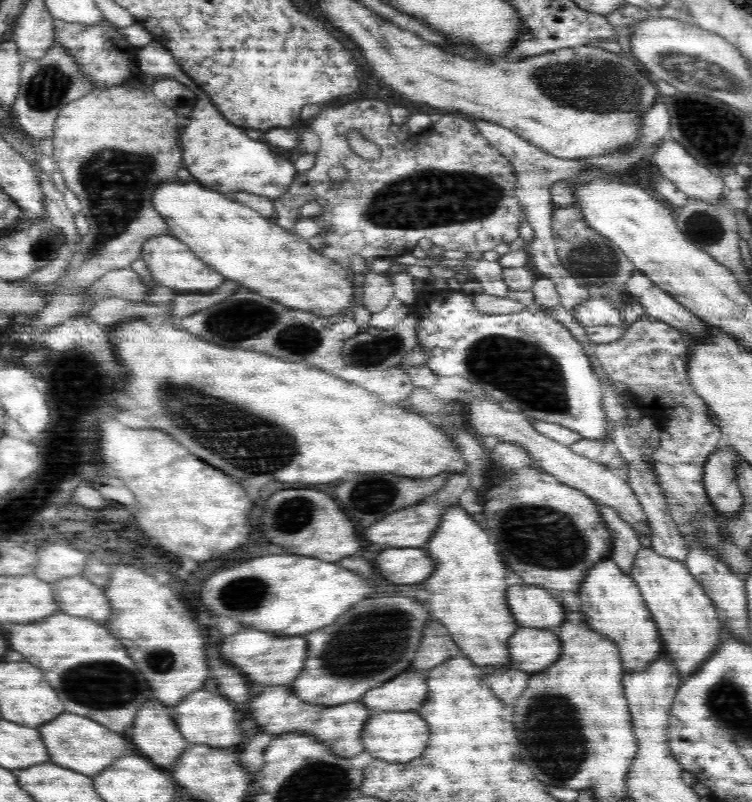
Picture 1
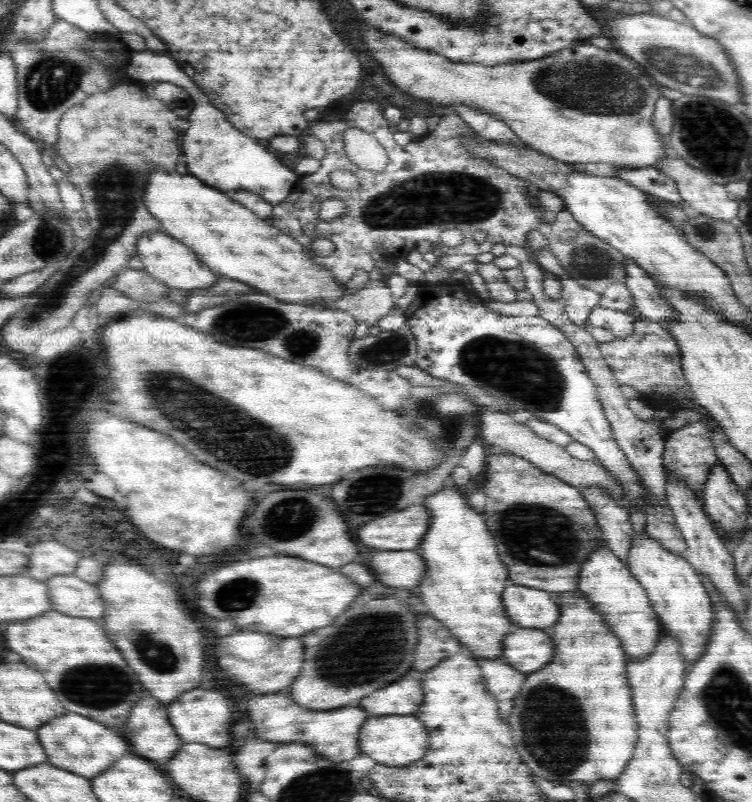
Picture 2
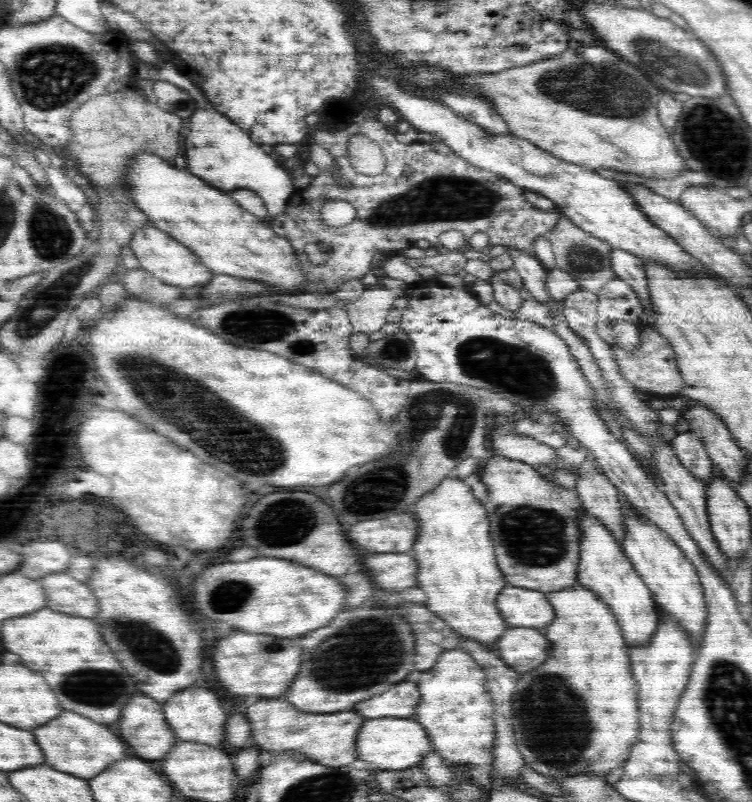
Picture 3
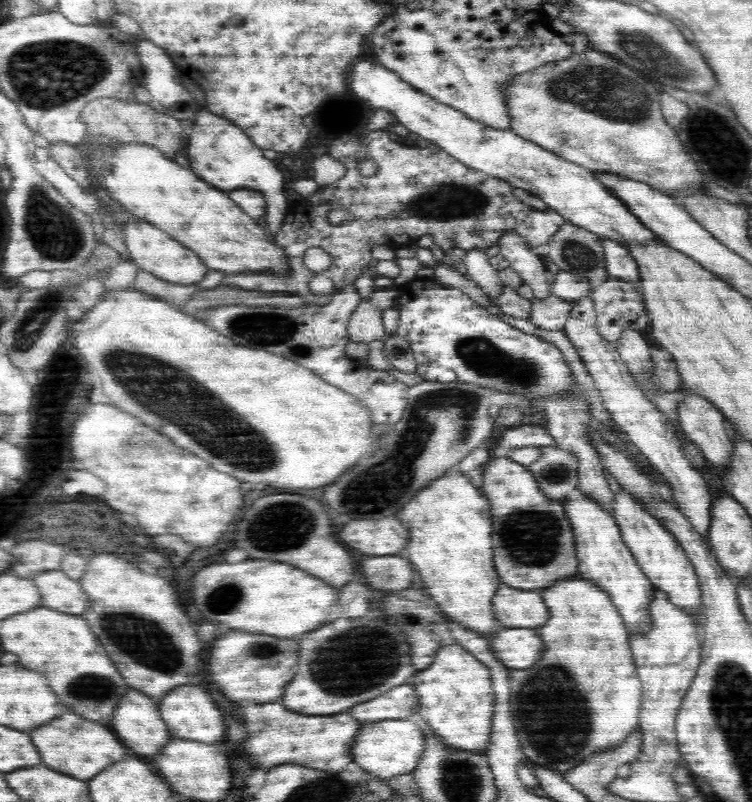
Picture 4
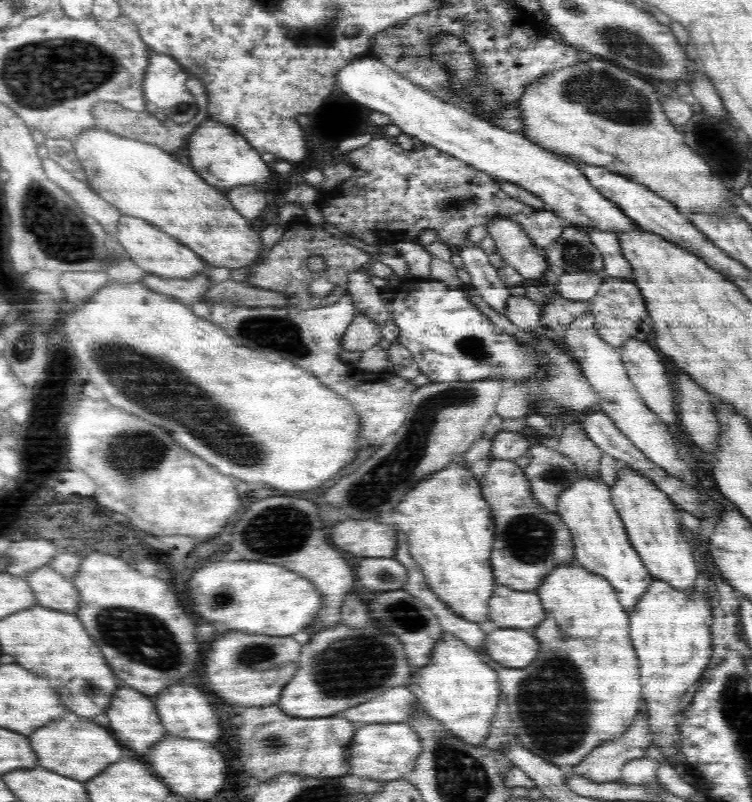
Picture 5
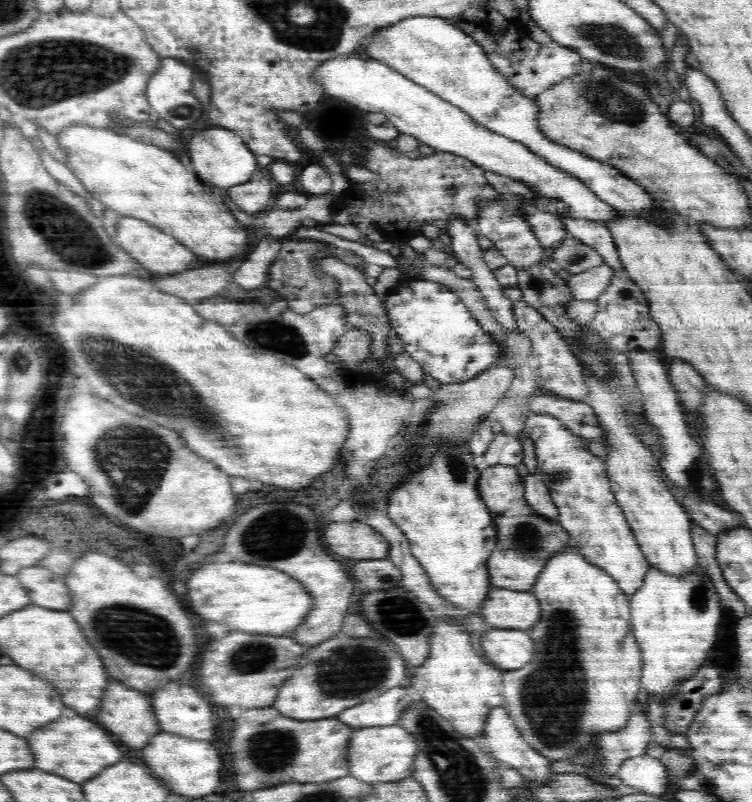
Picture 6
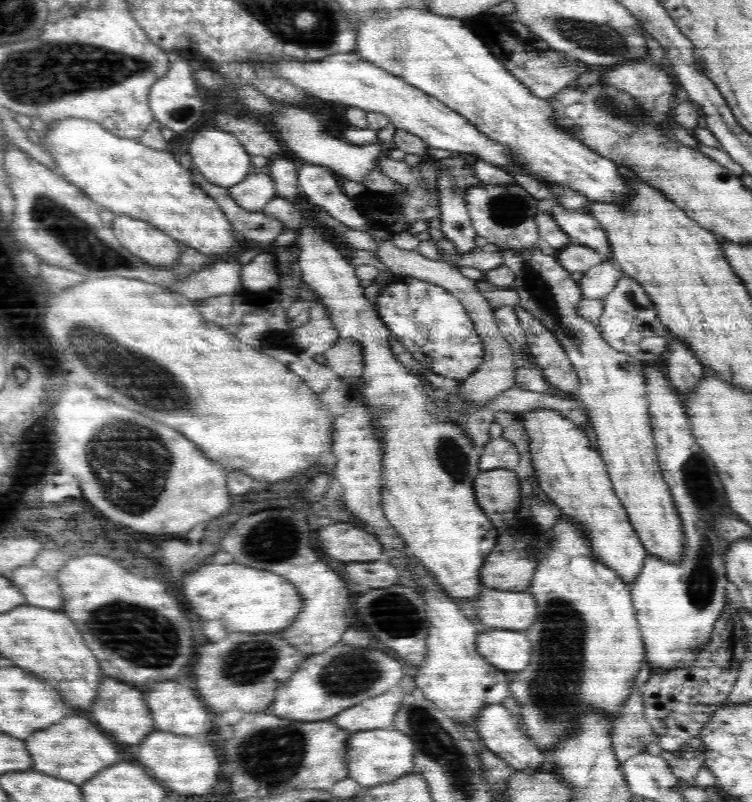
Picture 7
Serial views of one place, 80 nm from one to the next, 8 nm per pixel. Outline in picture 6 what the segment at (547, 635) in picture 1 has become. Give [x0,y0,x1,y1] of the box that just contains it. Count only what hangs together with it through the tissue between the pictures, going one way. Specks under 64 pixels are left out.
[481,629,535,670]

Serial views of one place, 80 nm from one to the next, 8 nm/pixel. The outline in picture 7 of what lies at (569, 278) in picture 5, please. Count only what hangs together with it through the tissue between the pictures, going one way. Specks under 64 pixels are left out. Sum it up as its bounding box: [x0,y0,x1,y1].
[579,260,624,300]

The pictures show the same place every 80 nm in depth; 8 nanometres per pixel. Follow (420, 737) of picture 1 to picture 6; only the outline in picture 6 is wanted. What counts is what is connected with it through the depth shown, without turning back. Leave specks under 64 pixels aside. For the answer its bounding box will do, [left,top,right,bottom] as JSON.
[348,724,419,786]

